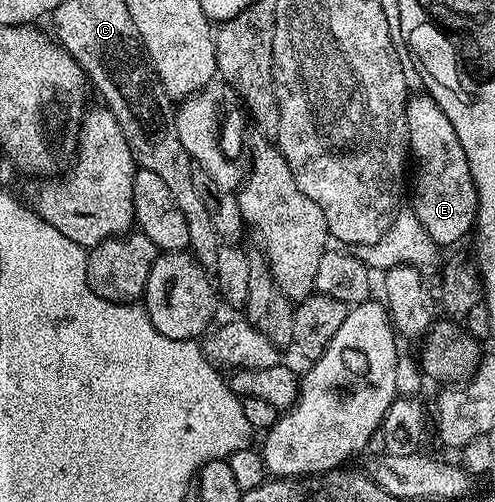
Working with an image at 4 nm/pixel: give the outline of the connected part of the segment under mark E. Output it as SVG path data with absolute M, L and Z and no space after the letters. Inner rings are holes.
M428 93L414 94L407 105L407 133L412 166L417 166L417 184L413 187L411 210L419 217L419 225L427 229L431 241L445 249L474 230L477 222L477 190L467 165L467 153L459 145L455 125L447 121L447 113Z

